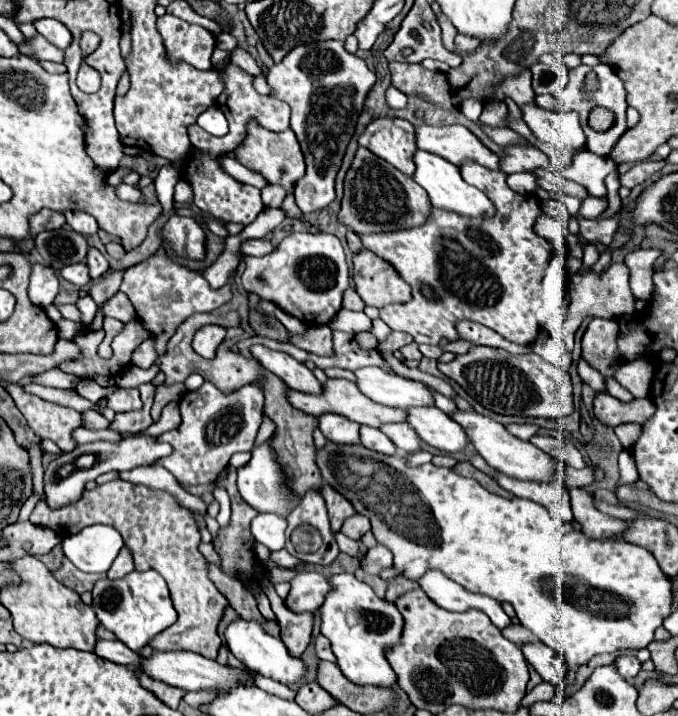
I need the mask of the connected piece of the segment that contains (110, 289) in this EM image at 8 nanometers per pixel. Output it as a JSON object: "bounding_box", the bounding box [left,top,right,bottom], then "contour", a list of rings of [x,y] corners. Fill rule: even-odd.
{"bounding_box":[89,269,125,305],"contour":[[[115,269],[112,273],[108,274],[96,283],[91,283],[89,287],[89,295],[97,305],[105,305],[109,301],[109,297],[113,297],[115,293],[119,293],[119,285],[123,281],[123,273],[125,269]]]}

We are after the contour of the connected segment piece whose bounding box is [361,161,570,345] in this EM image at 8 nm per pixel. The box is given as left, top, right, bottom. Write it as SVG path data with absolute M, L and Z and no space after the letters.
M473 161L461 163L461 177L491 199L495 205L491 219L465 217L433 207L431 219L419 227L361 235L363 247L391 263L413 289L409 303L385 305L381 319L393 331L409 333L415 343L429 345L439 345L441 339L455 341L455 323L461 319L487 325L517 345L529 345L535 339L538 345L550 339L546 327L551 312L557 312L558 305L564 317L567 304L561 291L569 286L568 272L563 269L568 253L555 254L550 241L535 235L533 225L541 215L535 195L523 197L511 191L501 171L487 169Z

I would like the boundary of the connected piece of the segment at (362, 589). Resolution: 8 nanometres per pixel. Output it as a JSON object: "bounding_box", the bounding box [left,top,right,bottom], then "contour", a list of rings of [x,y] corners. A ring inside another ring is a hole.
{"bounding_box":[319,573,403,687],"contour":[[[351,573],[335,575],[333,585],[335,589],[325,597],[319,613],[321,635],[329,639],[339,669],[357,685],[389,687],[397,683],[397,675],[385,659],[385,649],[399,643],[399,635],[403,631],[403,617],[399,617],[397,607],[379,599],[367,583],[359,581]]]}

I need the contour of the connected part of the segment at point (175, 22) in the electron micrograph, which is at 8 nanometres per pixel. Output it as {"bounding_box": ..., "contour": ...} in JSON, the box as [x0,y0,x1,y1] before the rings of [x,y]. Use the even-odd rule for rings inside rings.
{"bounding_box":[159,15,215,69],"contour":[[[175,15],[159,17],[159,31],[167,55],[173,61],[187,61],[197,69],[211,69],[211,53],[215,35],[207,33],[201,25],[191,25]]]}

